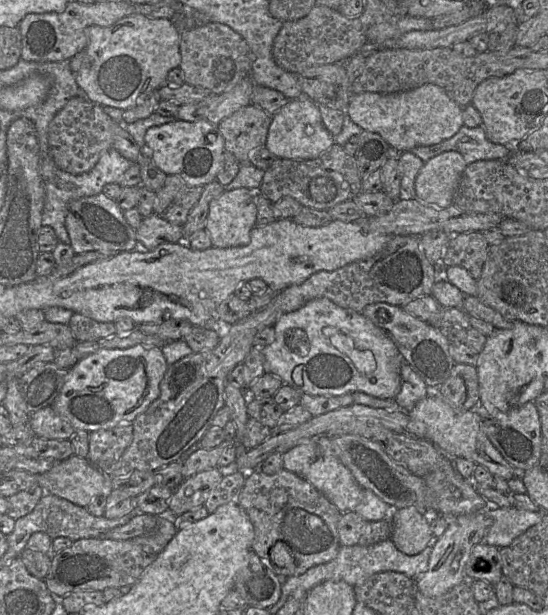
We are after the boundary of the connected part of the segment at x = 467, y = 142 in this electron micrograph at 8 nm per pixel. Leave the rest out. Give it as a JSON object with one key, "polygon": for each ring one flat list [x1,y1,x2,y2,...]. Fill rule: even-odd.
{"polygon":[[465,125,449,139,435,145,419,146,410,150,424,162,446,151,461,153,467,165,479,160,505,160,511,154,510,145,489,140,483,126,471,128]]}

